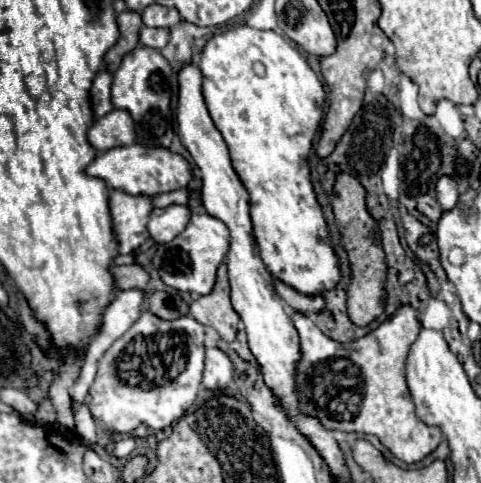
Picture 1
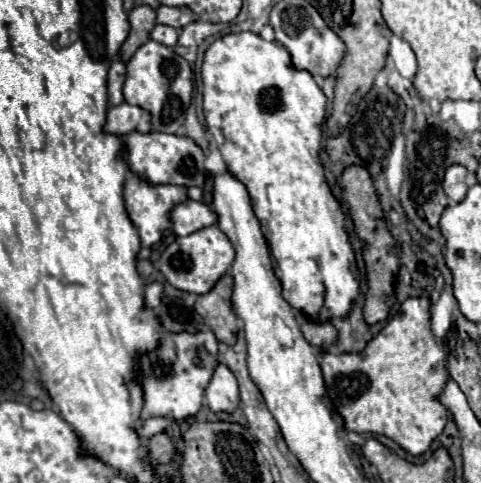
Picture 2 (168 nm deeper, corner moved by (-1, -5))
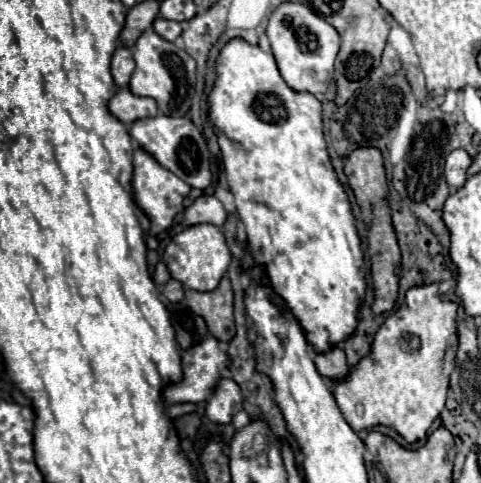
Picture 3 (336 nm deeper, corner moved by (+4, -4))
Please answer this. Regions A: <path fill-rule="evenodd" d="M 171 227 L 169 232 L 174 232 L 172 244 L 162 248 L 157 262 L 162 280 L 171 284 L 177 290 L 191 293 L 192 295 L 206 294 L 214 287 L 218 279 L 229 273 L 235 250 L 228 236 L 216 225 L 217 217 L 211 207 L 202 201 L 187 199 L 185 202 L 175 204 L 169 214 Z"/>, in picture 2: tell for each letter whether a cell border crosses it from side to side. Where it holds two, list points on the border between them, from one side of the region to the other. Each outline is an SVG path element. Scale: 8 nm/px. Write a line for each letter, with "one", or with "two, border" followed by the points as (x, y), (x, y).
A: two, border (215, 225), (212, 223), (186, 235), (174, 237)

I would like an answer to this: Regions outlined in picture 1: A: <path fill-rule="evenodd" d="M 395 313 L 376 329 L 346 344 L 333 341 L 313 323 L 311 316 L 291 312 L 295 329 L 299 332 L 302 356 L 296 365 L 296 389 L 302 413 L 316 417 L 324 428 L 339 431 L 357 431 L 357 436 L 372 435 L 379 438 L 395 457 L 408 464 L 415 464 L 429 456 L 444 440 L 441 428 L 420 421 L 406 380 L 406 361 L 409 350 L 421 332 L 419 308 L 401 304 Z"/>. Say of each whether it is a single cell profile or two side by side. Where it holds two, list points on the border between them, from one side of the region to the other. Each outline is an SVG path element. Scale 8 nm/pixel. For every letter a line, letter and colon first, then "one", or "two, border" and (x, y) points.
A: one

